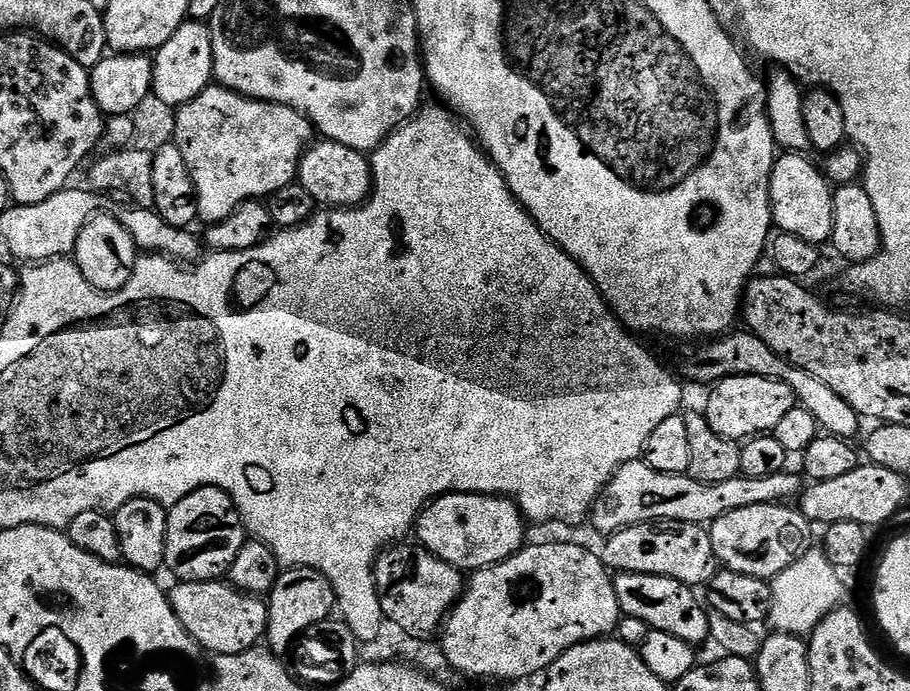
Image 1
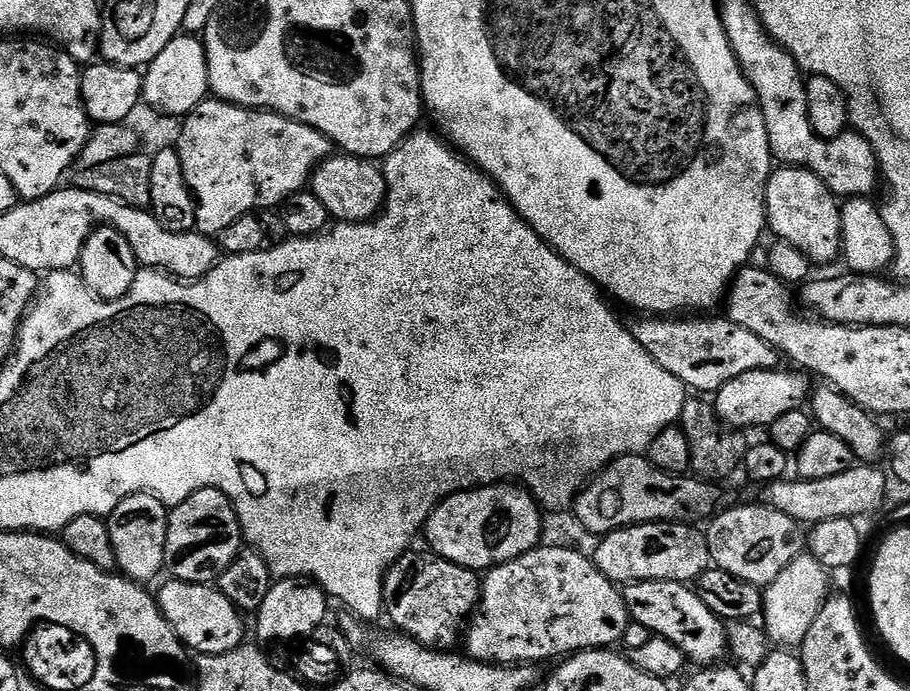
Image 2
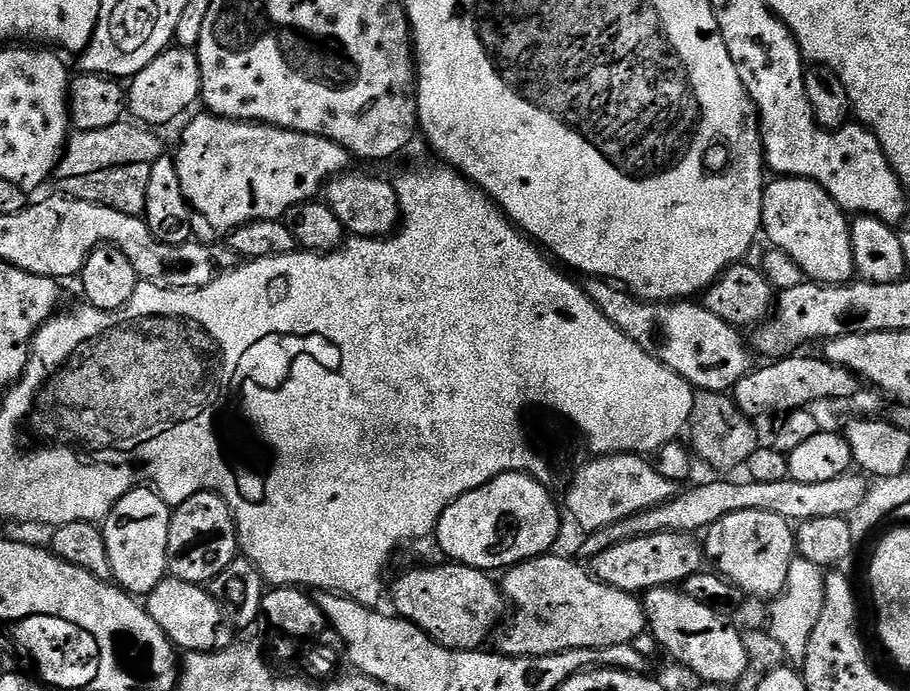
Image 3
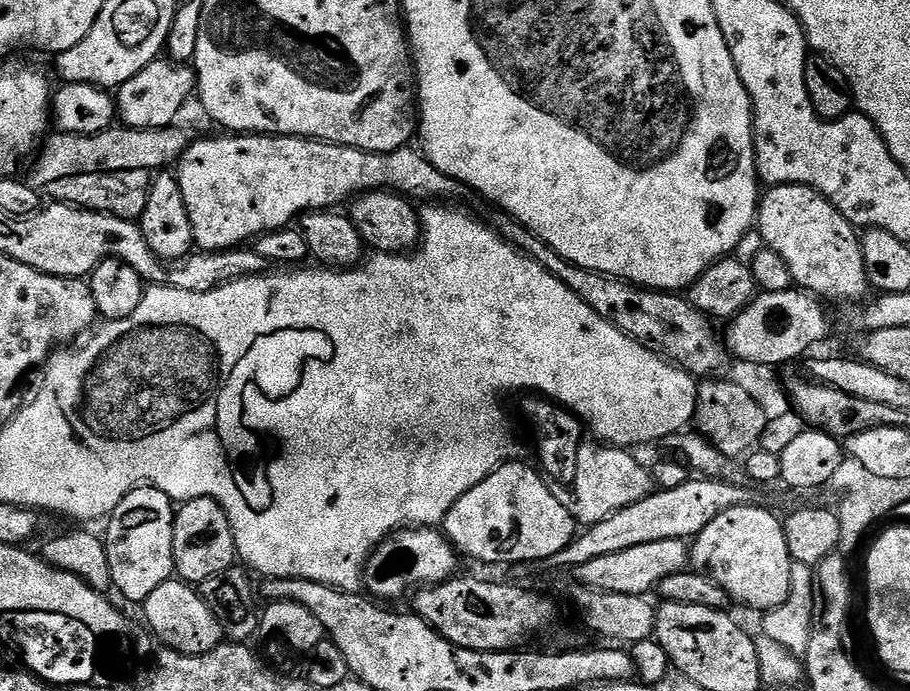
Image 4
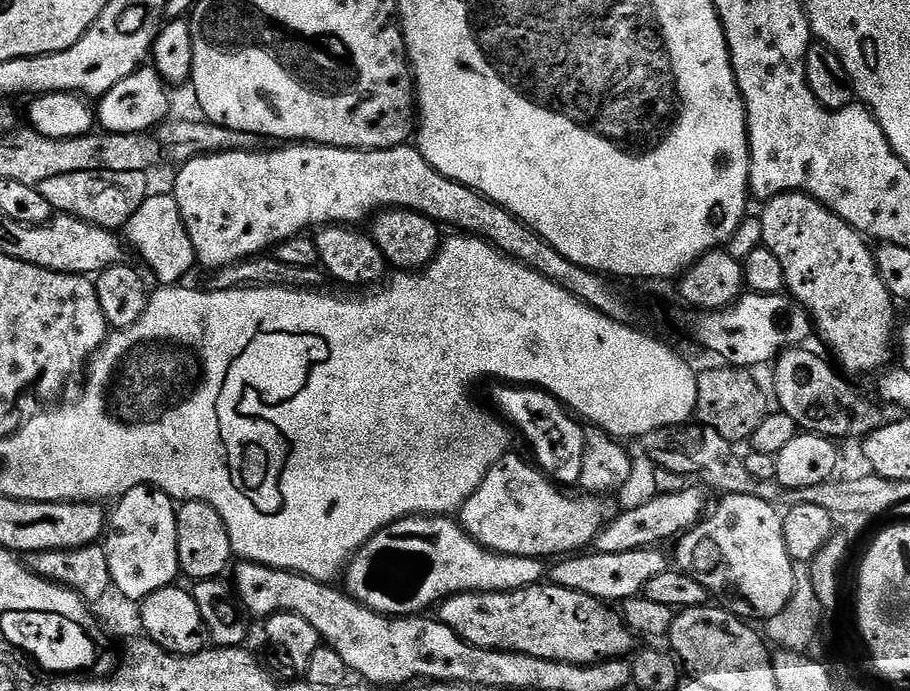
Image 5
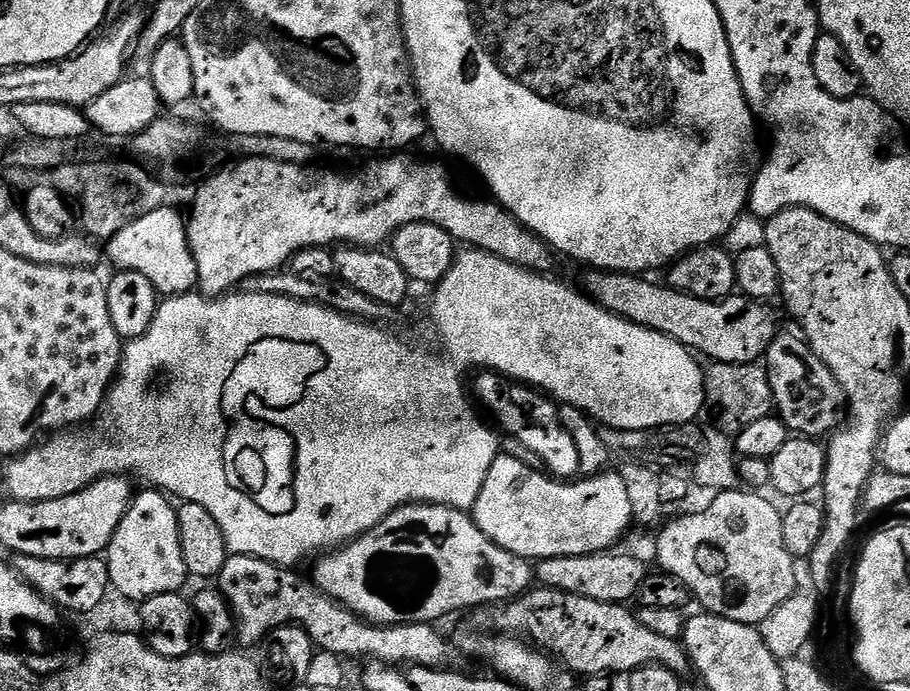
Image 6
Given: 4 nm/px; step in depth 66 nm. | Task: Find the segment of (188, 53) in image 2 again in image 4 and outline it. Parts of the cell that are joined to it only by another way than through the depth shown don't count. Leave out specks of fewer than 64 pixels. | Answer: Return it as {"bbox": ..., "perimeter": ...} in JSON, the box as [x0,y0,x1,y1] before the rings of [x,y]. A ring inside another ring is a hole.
{"bbox":[115,58,196,128],"perimeter":[[[167,58],[150,62],[130,82],[120,85],[115,93],[119,119],[130,128],[162,128],[177,123],[176,115],[184,108],[188,95],[196,88],[196,74],[191,67],[173,63]]]}

